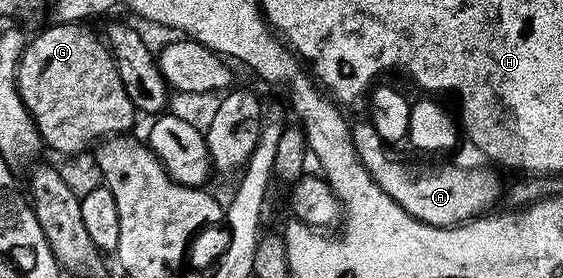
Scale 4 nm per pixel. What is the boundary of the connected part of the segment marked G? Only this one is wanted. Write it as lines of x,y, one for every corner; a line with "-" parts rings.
60,22
43,30
26,43
19,62
18,88
25,108
35,119
42,141
51,145
59,156
76,156
90,151
100,140
106,140
123,126
125,95
123,81
106,41
83,22

